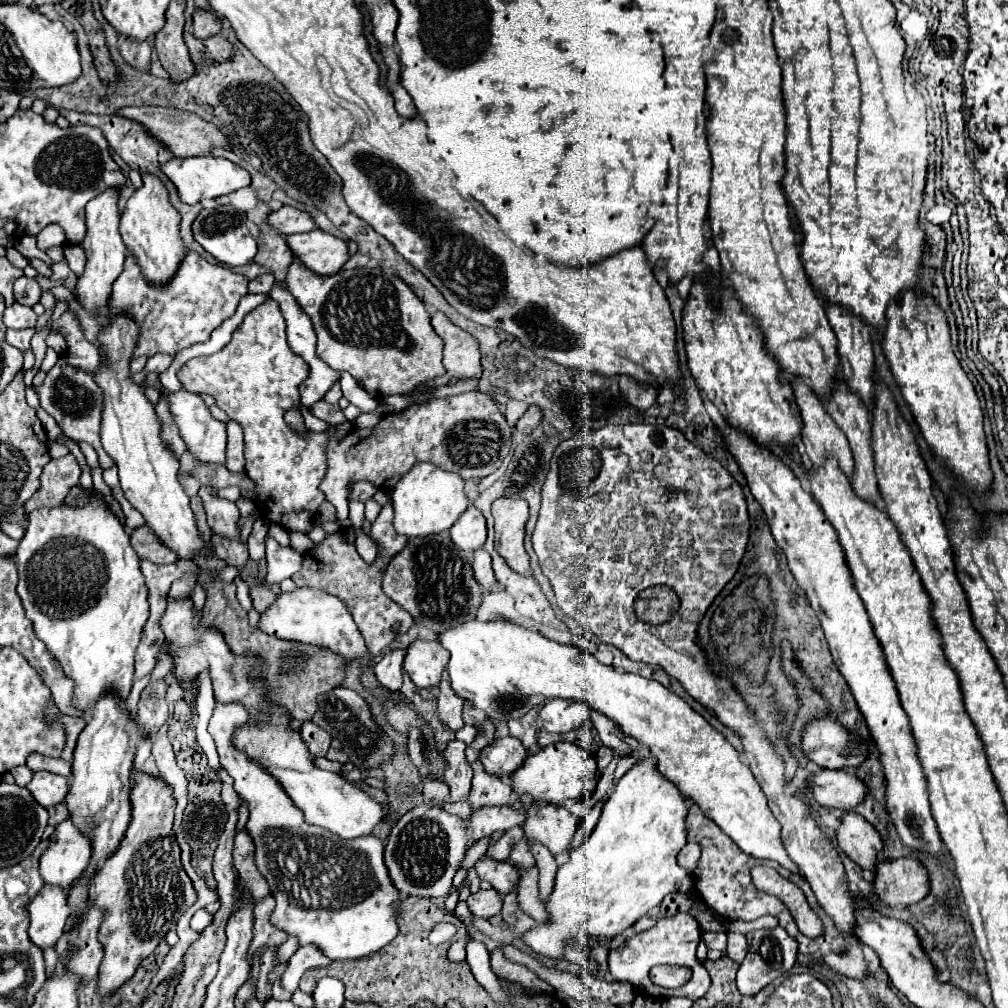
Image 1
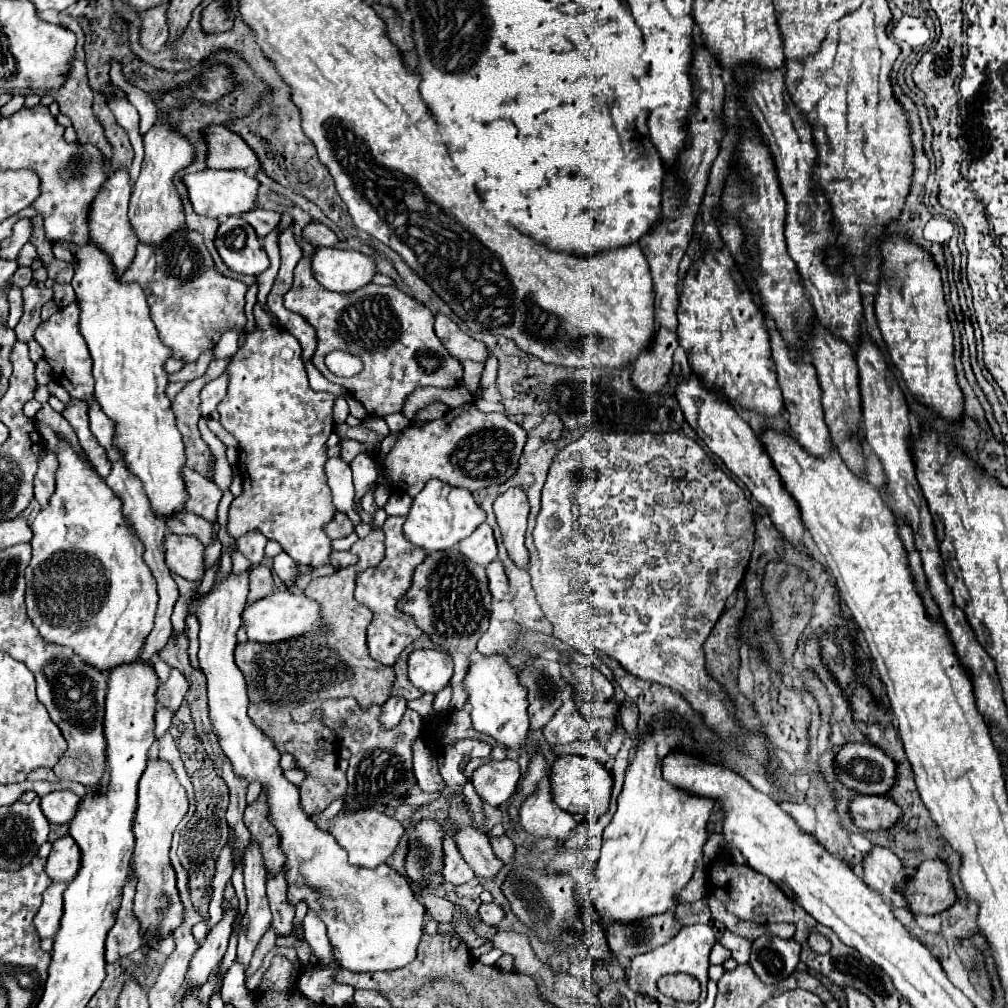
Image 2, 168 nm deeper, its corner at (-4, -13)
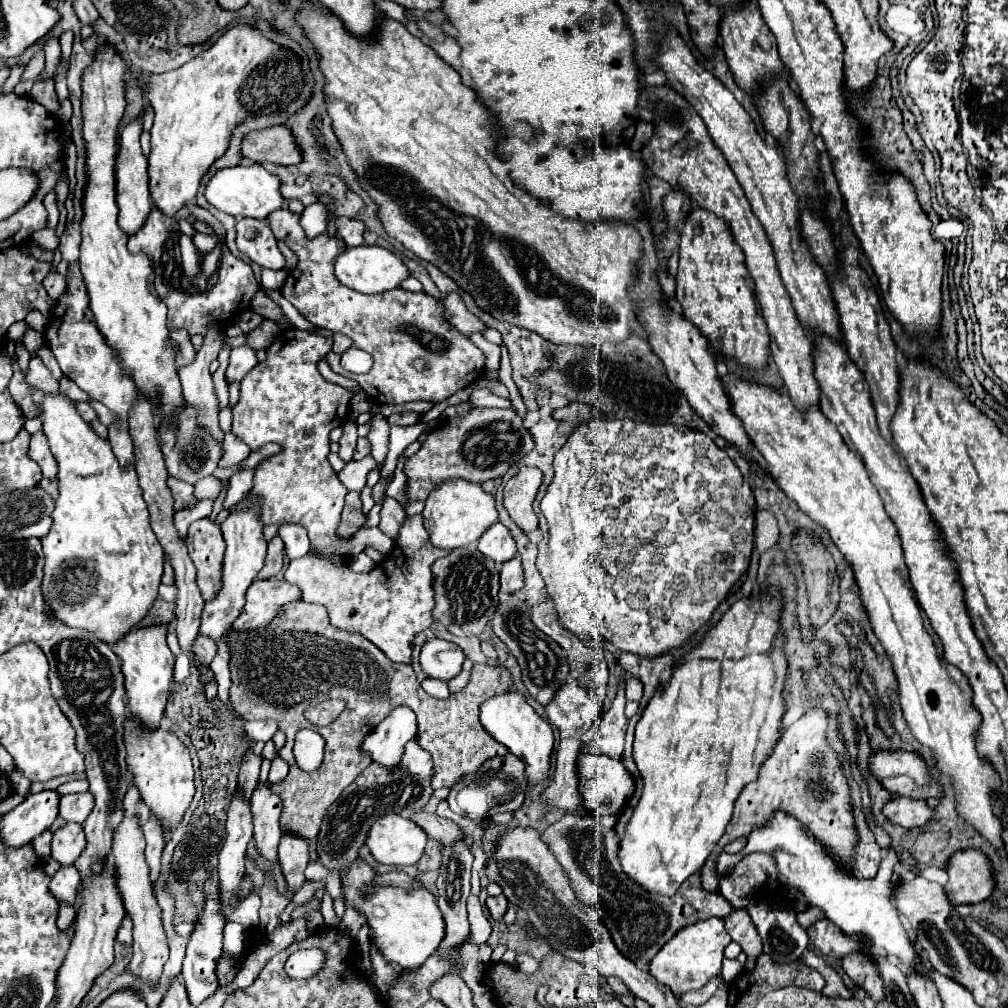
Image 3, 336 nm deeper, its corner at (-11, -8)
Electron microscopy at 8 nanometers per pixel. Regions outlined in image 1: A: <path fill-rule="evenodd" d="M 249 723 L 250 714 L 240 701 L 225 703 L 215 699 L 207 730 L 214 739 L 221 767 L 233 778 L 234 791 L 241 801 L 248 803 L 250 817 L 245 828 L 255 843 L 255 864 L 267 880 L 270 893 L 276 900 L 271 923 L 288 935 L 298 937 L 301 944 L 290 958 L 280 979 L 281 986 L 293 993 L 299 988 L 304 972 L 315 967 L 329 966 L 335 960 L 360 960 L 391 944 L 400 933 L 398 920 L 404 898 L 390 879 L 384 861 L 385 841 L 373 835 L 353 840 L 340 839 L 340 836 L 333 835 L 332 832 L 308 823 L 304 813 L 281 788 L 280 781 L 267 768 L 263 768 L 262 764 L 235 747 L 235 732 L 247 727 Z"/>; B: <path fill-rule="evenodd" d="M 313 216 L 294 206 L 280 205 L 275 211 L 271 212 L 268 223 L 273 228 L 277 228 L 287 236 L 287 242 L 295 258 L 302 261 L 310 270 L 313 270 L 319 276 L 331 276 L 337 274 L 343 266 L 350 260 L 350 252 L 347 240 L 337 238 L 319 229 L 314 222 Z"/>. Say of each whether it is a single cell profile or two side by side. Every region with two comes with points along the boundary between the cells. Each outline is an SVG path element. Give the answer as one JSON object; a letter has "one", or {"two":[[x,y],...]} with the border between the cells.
{"A":{"two":[[301,945],[314,944],[331,960]]},"B":{"two":[[317,227],[310,231],[292,233],[287,236]]}}

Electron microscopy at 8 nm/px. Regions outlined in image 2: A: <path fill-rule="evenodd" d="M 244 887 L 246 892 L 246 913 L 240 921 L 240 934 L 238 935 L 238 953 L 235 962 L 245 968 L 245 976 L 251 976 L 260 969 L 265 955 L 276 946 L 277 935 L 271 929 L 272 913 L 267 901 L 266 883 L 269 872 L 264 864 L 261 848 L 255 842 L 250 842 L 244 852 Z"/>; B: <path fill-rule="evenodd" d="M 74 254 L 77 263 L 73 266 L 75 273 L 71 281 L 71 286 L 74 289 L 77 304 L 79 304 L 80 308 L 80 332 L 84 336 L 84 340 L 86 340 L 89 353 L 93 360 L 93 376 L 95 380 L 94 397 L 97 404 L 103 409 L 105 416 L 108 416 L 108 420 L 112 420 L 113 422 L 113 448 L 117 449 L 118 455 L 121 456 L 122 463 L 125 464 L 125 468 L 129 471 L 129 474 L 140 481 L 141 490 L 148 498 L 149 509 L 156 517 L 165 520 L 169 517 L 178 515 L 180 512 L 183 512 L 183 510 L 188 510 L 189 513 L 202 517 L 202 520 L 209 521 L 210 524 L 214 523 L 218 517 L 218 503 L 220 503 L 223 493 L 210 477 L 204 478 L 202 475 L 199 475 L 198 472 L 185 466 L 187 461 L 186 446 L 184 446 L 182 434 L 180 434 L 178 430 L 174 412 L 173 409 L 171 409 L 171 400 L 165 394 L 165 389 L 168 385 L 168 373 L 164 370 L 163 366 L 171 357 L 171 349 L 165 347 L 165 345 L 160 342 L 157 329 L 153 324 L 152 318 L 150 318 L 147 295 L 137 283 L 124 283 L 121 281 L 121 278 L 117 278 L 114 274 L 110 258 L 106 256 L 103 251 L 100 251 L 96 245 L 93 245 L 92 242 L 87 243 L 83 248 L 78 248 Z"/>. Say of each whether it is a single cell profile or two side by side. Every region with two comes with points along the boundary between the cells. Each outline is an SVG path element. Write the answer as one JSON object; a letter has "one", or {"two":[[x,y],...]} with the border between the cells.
{"A":{"two":[[270,927],[255,946],[246,970]]},"B":{"two":[[185,466],[182,470],[182,476],[188,496],[185,503],[186,509]]}}

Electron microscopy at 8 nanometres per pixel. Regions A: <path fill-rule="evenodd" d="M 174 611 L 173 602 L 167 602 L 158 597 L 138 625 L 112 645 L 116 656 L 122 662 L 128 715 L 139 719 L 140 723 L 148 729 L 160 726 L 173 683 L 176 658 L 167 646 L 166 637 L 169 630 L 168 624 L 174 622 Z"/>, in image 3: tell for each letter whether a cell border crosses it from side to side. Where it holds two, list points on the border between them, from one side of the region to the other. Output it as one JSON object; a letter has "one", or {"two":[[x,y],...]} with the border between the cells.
{"A":{"two":[[168,623],[160,622],[137,626]]}}

